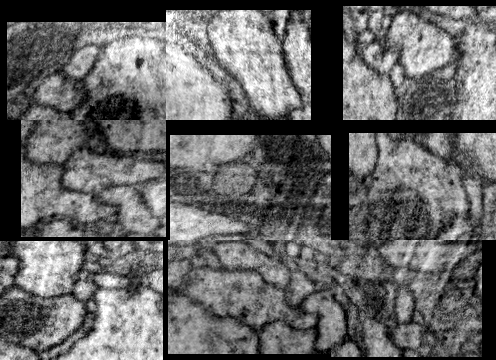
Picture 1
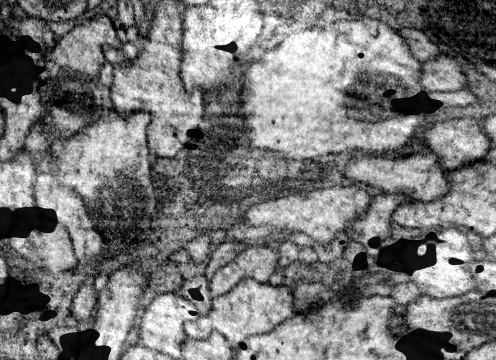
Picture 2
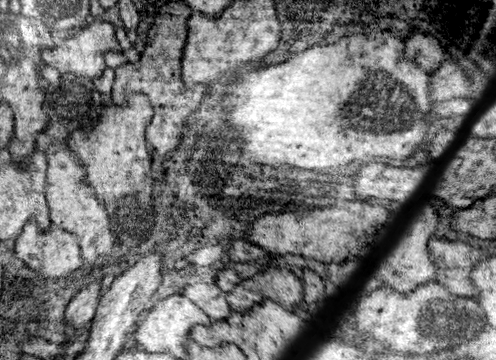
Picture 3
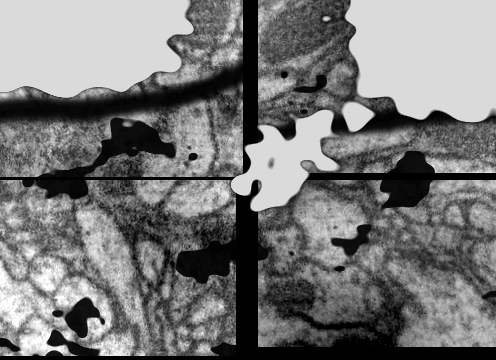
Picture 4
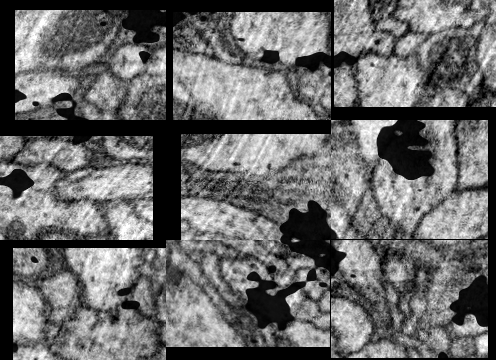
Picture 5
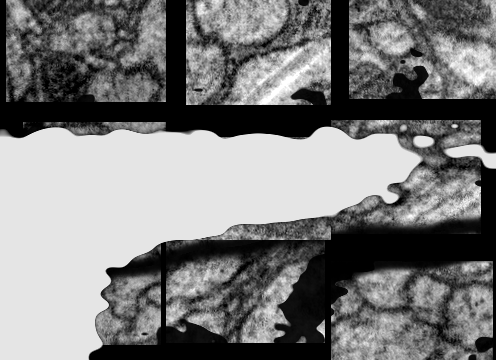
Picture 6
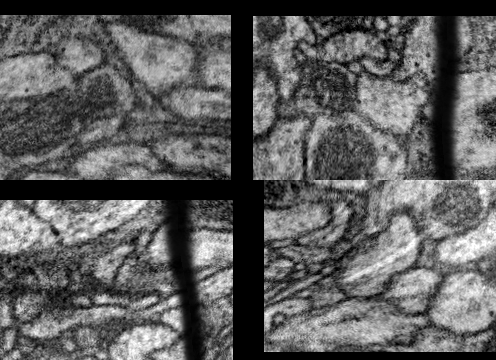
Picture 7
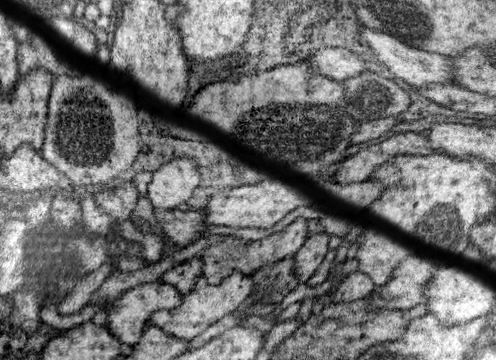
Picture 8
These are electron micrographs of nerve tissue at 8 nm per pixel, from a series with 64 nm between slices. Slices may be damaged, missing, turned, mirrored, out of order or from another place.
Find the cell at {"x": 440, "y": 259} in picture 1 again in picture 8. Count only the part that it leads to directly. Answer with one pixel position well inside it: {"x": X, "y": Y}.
{"x": 27, "y": 173}

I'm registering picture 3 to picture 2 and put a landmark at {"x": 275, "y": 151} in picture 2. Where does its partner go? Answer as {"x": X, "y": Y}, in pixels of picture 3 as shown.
{"x": 285, "y": 158}

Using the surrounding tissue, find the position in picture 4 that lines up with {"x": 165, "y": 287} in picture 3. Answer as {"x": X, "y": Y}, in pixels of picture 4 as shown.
{"x": 81, "y": 263}

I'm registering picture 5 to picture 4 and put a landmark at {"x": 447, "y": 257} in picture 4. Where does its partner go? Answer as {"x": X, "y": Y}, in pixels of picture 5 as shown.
{"x": 187, "y": 263}

